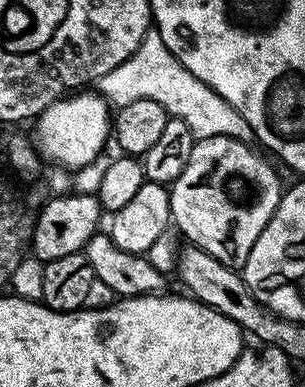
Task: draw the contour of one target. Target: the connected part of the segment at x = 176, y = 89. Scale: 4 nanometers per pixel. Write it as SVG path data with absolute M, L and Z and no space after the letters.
M156 30L147 32L146 37L140 42L136 54L132 54L116 70L96 81L96 88L101 95L105 96L111 105L121 106L128 102L136 102L140 98L152 98L152 102L160 102L166 113L175 120L183 120L192 130L195 140L204 138L216 138L227 136L247 142L254 140L254 131L244 122L231 104L224 102L216 90L212 90L192 70L188 70L164 46L164 38Z

